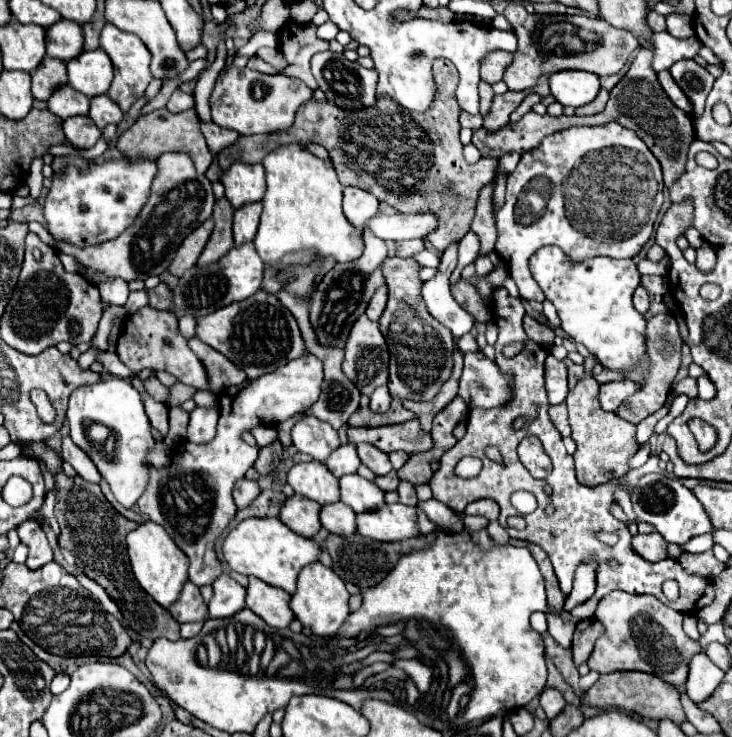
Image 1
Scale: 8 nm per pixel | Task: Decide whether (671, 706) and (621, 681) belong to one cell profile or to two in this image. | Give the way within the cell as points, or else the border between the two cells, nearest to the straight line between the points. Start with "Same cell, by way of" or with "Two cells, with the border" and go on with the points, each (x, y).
Same cell, by way of (647, 688)

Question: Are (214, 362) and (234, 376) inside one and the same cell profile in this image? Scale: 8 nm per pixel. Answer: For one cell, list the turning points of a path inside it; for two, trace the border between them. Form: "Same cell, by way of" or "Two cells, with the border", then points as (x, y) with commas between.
Same cell, by way of (225, 366)

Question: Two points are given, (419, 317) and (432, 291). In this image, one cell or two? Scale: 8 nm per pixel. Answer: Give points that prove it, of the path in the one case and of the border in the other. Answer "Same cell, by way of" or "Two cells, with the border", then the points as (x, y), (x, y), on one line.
Two cells, with the border (424, 283), (421, 288), (421, 296), (425, 301), (428, 312), (451, 331), (454, 339)

